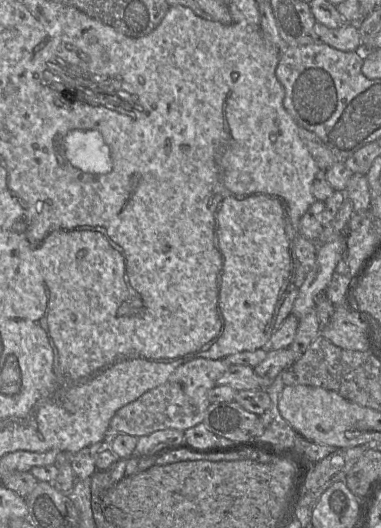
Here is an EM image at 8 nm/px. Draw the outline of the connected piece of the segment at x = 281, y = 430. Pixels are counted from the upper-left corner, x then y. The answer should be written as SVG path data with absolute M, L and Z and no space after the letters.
M281 372L265 390L270 396L271 405L259 416L256 427L251 432L251 440L264 443L277 449L296 452L306 465L318 462L338 448L309 441L281 416L278 408L279 398L285 384Z

